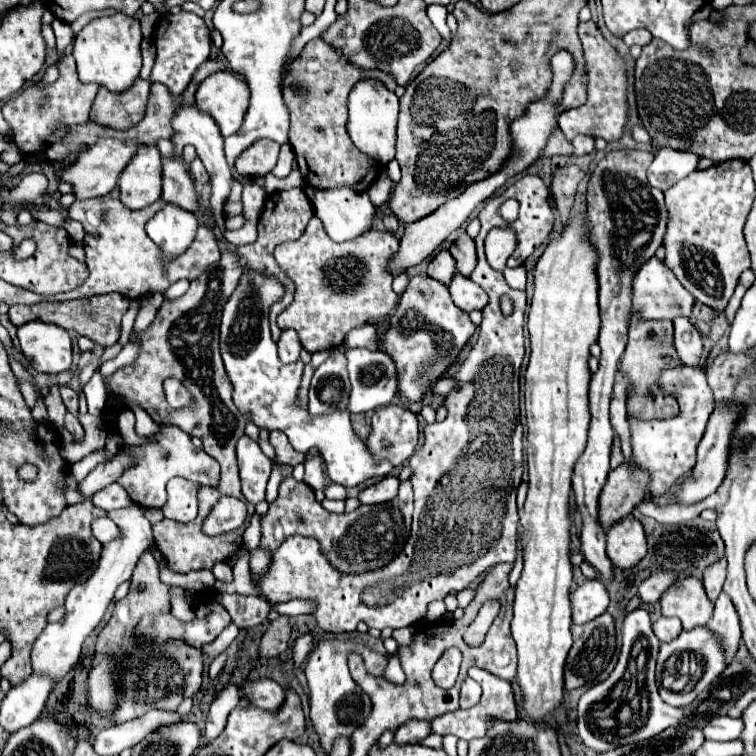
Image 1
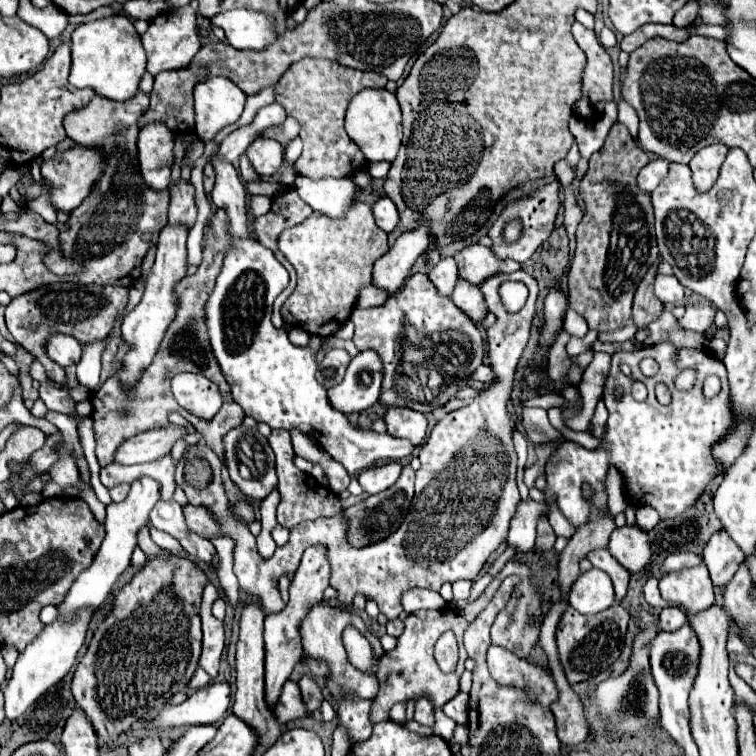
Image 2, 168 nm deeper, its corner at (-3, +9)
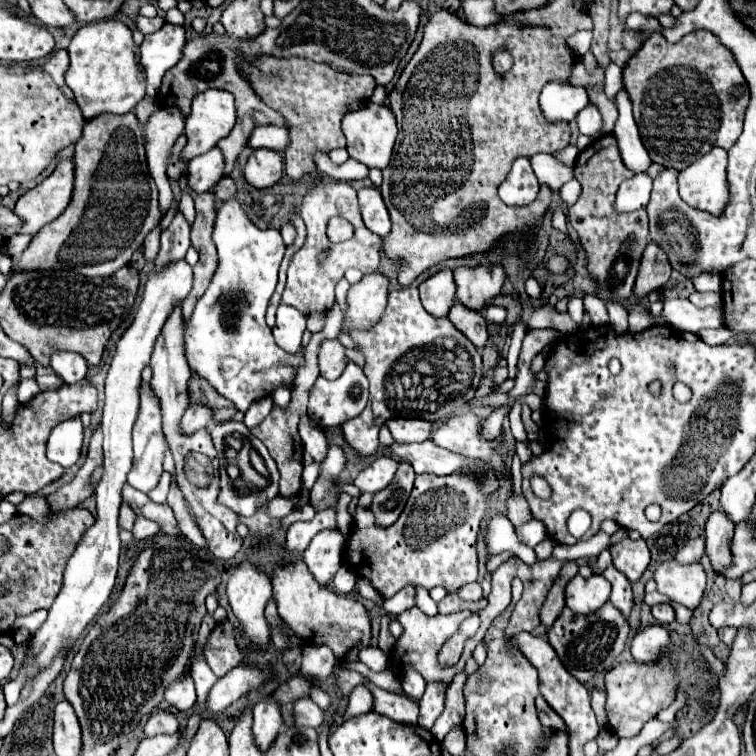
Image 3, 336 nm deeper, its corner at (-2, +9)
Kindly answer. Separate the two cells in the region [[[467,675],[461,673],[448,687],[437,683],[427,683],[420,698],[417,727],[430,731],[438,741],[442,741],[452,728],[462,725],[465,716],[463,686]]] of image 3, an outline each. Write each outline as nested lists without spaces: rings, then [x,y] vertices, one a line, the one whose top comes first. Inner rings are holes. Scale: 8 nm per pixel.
[[[465,673],[458,674],[447,687],[443,712],[429,730],[438,741],[442,741],[442,739],[446,737],[446,734],[448,734],[449,730],[462,725],[462,721],[464,721],[465,699],[463,686],[466,679],[467,675]]]
[[[427,683],[426,690],[420,698],[417,727],[429,731],[444,709],[447,687],[437,683]]]

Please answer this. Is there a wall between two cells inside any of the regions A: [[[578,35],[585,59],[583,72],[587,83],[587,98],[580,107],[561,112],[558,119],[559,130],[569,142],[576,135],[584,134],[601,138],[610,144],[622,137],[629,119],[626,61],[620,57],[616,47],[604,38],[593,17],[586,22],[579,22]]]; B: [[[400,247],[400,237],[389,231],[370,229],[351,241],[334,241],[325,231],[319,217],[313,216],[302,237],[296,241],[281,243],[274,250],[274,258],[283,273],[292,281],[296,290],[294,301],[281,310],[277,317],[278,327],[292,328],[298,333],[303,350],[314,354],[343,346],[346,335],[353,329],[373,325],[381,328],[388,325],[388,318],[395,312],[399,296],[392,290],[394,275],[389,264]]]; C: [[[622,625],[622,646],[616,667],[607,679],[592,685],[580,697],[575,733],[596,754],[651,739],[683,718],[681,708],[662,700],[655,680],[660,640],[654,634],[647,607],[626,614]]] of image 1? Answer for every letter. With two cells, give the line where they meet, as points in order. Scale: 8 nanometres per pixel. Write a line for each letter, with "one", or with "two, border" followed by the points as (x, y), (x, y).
A: one
B: one
C: one

